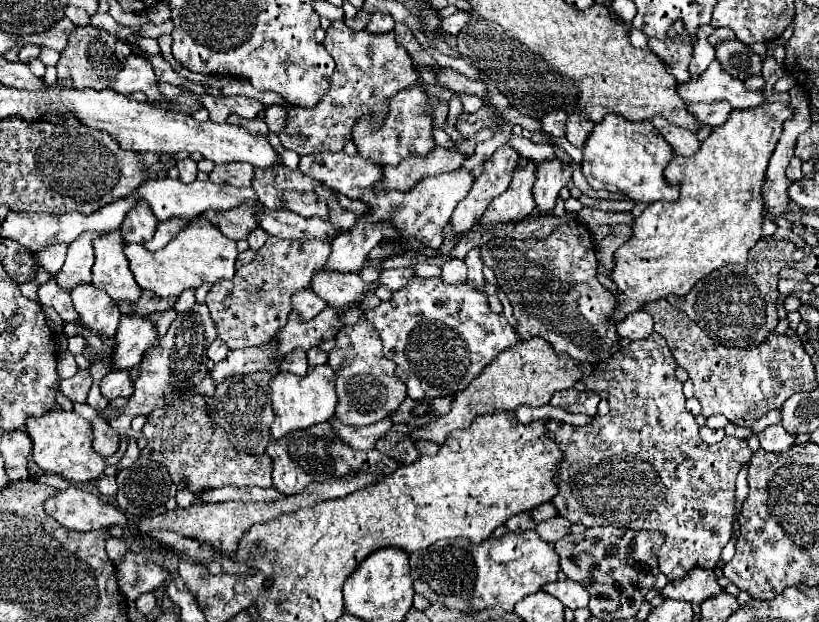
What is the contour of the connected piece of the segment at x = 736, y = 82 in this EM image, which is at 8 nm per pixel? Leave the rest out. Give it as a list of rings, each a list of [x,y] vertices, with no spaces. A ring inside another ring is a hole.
[[[718,61],[710,63],[708,71],[684,85],[678,85],[678,93],[688,103],[712,103],[728,101],[732,109],[748,109],[764,103],[764,91],[748,91],[740,79],[730,77]]]

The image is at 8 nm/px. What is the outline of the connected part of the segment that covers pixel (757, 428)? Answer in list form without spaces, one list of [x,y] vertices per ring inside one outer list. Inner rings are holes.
[[[776,409],[776,411],[770,411],[770,413],[766,413],[762,419],[758,419],[758,423],[754,423],[754,433],[760,433],[766,425],[774,425],[774,423],[780,423],[780,419],[782,419],[782,411],[780,409]]]

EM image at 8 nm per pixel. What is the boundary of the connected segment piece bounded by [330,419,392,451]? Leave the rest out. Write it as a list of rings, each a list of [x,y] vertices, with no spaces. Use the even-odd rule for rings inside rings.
[[[330,419],[330,425],[334,429],[334,433],[352,449],[356,451],[370,451],[376,447],[376,441],[382,433],[386,433],[392,423],[390,419],[382,419],[374,425],[366,425],[366,427],[352,427],[352,425],[344,425],[338,419]]]

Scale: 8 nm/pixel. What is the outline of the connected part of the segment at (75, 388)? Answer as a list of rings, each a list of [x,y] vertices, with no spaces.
[[[78,369],[78,373],[76,373],[74,377],[62,379],[60,385],[62,385],[62,387],[60,387],[62,393],[64,393],[70,401],[80,401],[80,403],[84,403],[86,397],[88,397],[88,391],[90,391],[90,387],[92,387],[92,377],[90,377],[90,373],[88,373],[86,369]]]

